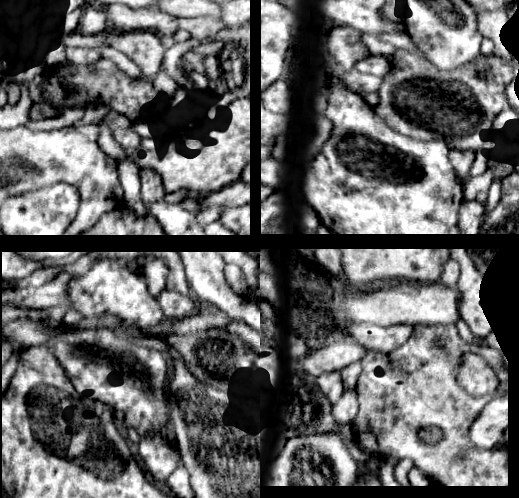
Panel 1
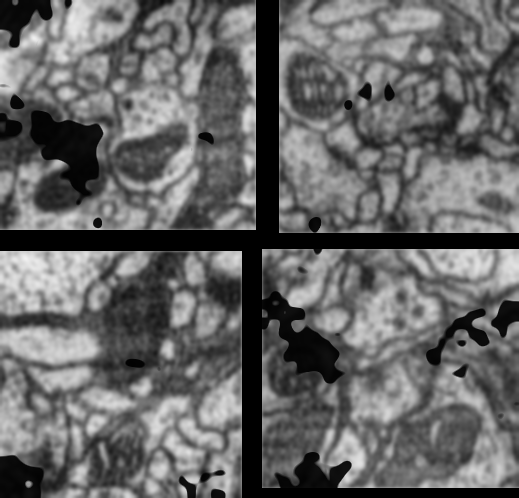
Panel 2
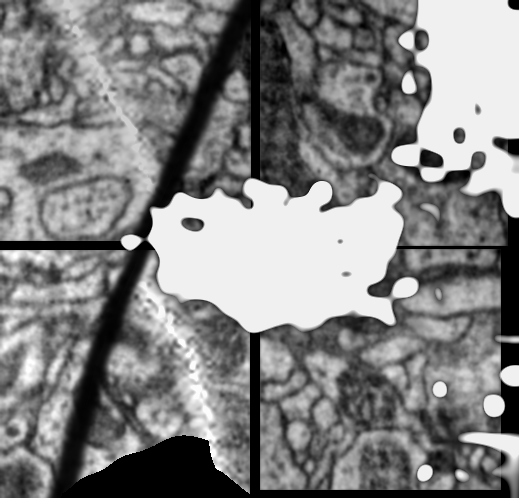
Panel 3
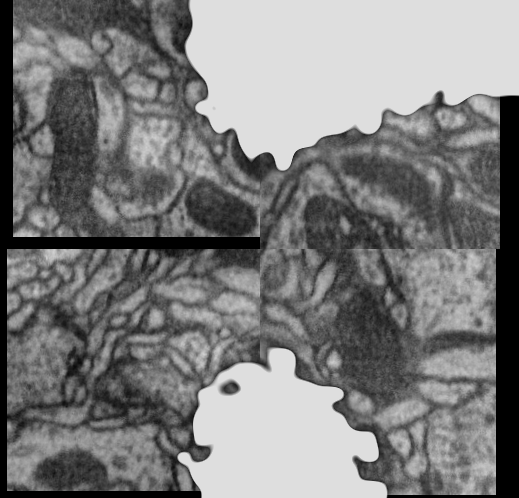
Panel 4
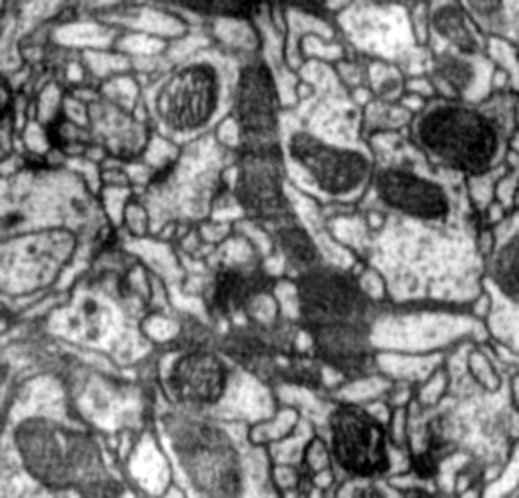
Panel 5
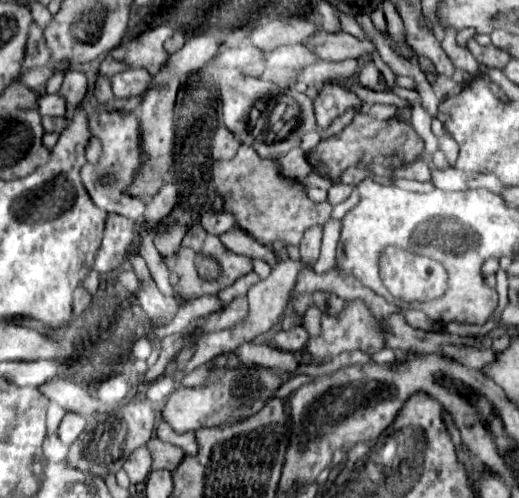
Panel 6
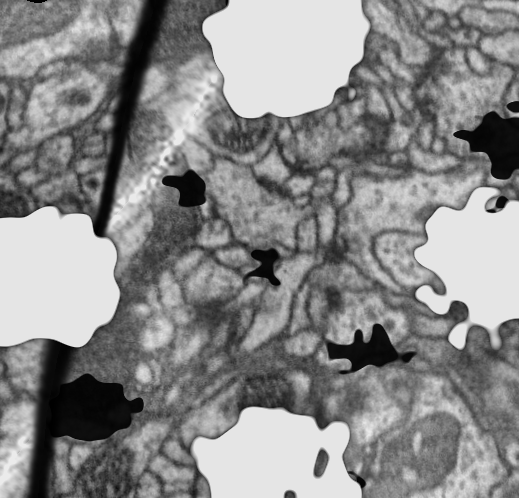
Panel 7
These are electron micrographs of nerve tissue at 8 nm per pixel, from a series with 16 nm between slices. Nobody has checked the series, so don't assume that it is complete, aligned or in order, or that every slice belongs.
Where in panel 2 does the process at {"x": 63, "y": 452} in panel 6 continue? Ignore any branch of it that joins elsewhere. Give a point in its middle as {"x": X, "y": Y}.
{"x": 79, "y": 444}

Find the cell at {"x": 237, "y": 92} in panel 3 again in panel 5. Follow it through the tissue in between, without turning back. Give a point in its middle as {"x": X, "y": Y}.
{"x": 228, "y": 133}

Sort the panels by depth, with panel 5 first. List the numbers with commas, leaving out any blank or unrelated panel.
5, 2, 7, 3, 1, 4, 6

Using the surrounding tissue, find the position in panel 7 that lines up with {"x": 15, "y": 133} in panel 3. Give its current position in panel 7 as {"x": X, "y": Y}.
{"x": 468, "y": 177}

